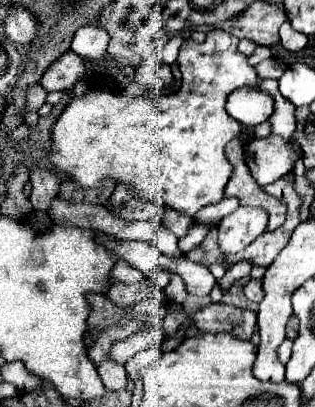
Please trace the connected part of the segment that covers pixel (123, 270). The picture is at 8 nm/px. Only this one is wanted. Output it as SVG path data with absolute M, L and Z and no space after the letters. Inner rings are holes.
M121 262L121 264L115 264L113 268L113 280L115 282L125 282L125 284L135 284L143 278L143 274L139 270L135 270L133 266L129 266L127 262Z

